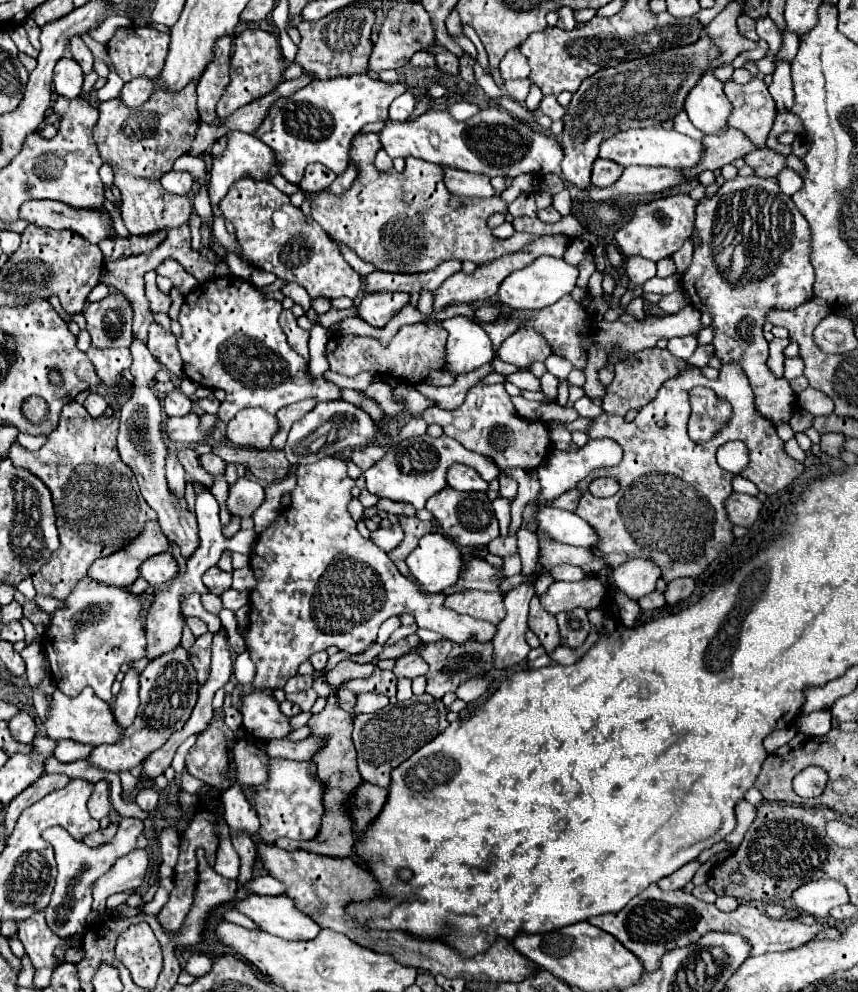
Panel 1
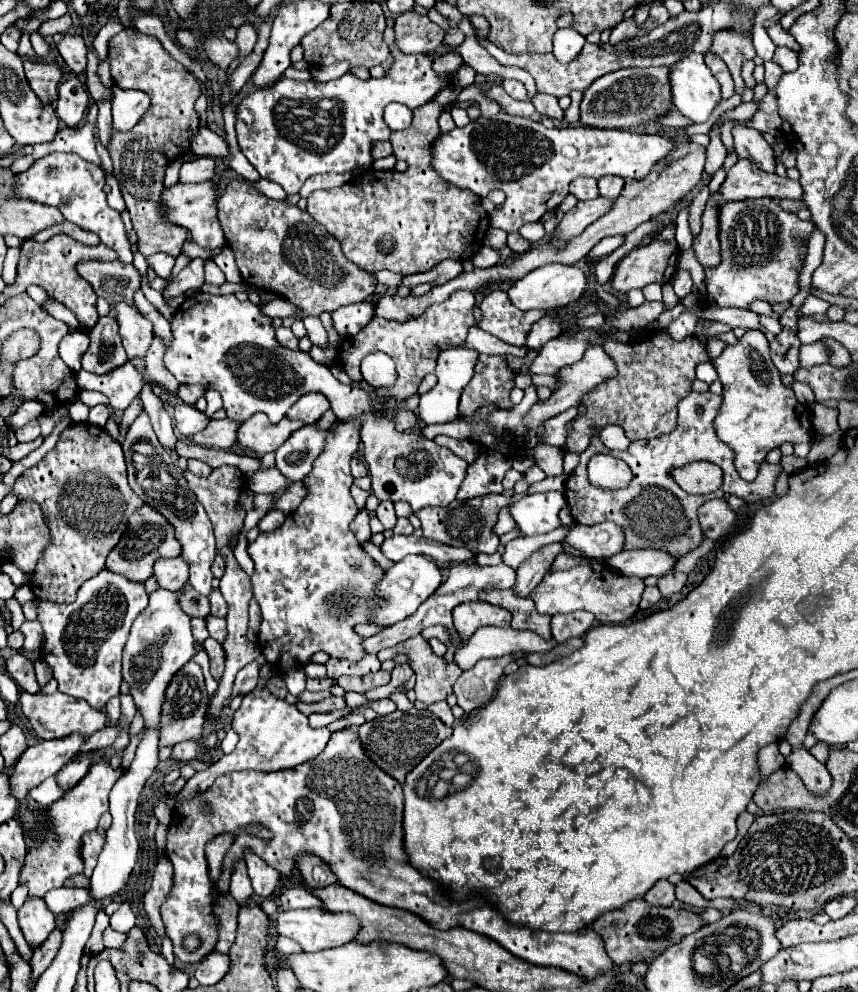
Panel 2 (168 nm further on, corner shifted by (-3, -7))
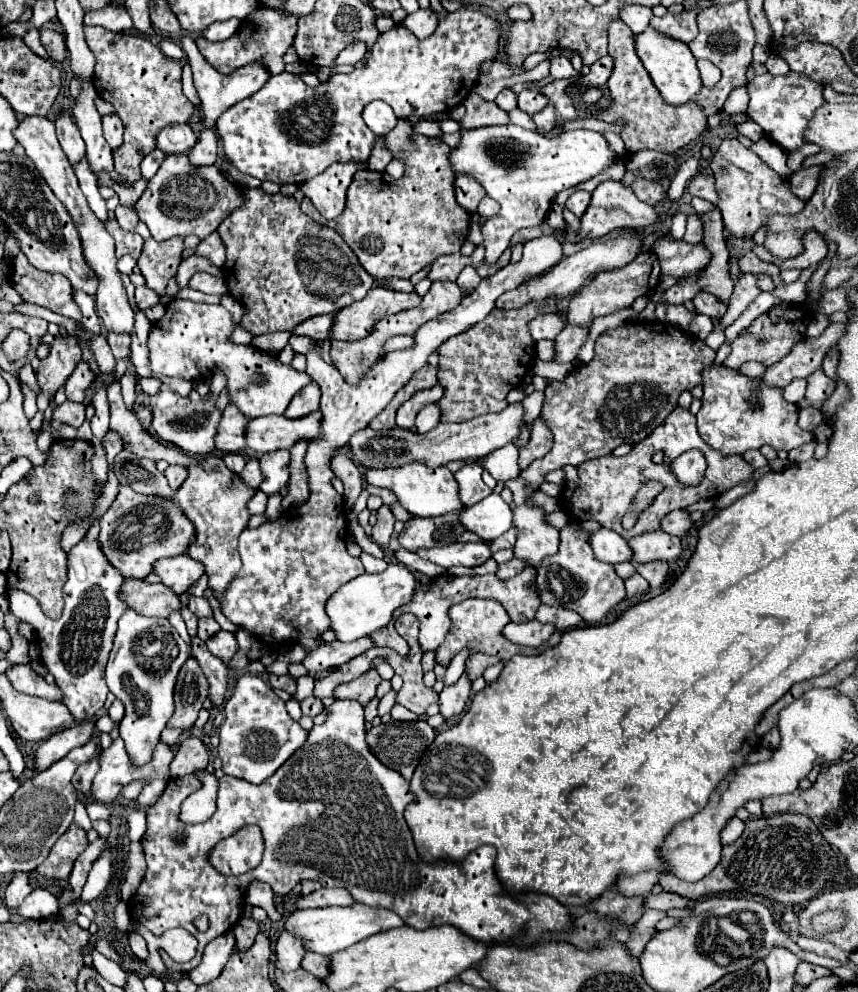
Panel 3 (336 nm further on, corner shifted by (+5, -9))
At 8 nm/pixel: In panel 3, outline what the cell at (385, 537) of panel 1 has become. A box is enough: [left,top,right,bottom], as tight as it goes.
[419,542,491,568]

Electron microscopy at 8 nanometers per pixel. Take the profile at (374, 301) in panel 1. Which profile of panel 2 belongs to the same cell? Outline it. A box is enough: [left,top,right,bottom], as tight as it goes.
[333,302,373,338]

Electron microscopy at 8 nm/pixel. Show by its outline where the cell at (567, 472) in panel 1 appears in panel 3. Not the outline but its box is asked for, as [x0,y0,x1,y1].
[459,494,513,542]

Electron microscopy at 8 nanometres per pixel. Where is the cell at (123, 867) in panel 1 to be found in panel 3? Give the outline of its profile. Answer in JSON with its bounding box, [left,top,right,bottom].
[5,888,59,918]

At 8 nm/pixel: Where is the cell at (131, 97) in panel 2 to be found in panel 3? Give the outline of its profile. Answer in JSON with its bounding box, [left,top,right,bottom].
[103,114,123,150]

